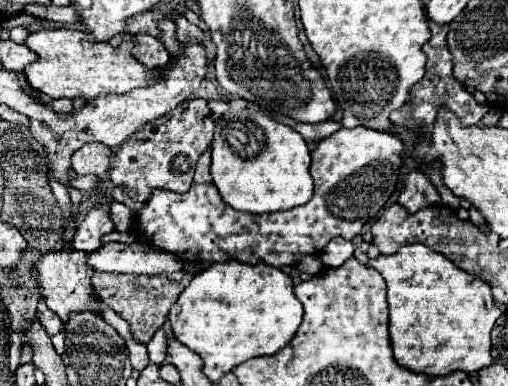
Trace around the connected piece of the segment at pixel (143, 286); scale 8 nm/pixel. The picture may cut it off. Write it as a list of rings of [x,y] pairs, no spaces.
[[[96,272],[92,278],[92,286],[96,288],[98,296],[102,298],[104,304],[108,304],[118,316],[122,316],[128,324],[132,334],[140,342],[148,342],[158,328],[162,328],[164,320],[168,318],[168,312],[180,292],[188,286],[192,276],[184,276],[182,282],[174,284],[170,282],[164,274],[160,276],[134,276],[134,274],[102,274]]]

